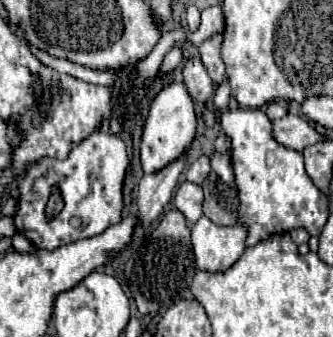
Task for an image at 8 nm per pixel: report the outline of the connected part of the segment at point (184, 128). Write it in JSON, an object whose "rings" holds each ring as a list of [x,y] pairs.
{"rings":[[[172,82],[170,86],[162,88],[162,92],[154,98],[154,102],[150,106],[150,114],[146,118],[144,132],[142,132],[140,160],[142,160],[144,174],[158,172],[158,170],[166,168],[166,164],[172,164],[174,160],[184,156],[194,140],[196,126],[198,126],[198,118],[194,112],[194,102],[192,102],[186,86],[182,82]]]}

